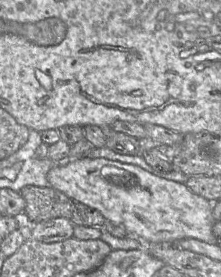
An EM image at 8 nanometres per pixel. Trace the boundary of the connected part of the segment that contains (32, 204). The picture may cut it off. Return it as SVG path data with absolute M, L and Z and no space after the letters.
M28 185L19 192L25 200L25 221L39 223L54 218L71 218L74 201L59 190L47 186Z

